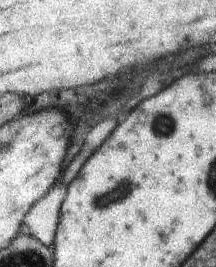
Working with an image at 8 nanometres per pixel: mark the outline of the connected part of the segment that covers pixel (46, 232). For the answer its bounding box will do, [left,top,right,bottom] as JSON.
[23,184,66,246]

